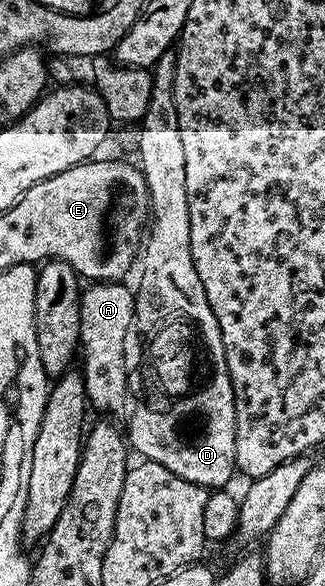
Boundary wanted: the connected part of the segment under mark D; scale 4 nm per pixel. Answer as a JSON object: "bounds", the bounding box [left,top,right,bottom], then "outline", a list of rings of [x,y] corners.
{"bounds":[128,51,236,490],"outline":[[[173,51],[165,52],[152,69],[152,98],[148,98],[148,110],[144,110],[140,123],[137,125],[138,146],[136,163],[146,175],[146,185],[150,195],[150,210],[148,213],[148,231],[144,236],[144,247],[140,252],[140,268],[142,264],[142,281],[136,284],[137,292],[150,292],[154,300],[170,300],[170,304],[186,308],[190,316],[198,316],[202,320],[206,339],[213,348],[214,360],[217,361],[217,375],[214,376],[213,388],[203,392],[198,400],[186,400],[186,404],[178,404],[178,408],[162,408],[153,412],[150,408],[142,408],[130,416],[130,432],[128,428],[128,444],[131,449],[139,452],[139,457],[162,464],[172,474],[184,478],[188,482],[198,484],[207,490],[222,490],[227,487],[233,476],[236,476],[234,459],[236,458],[236,406],[234,391],[228,374],[228,366],[224,358],[224,342],[220,334],[220,326],[216,322],[216,314],[212,314],[212,306],[208,306],[208,298],[204,294],[204,286],[200,282],[200,274],[196,274],[196,266],[192,262],[190,249],[190,219],[188,218],[188,190],[184,174],[184,146],[180,139],[180,118],[176,114],[176,55]]]}

